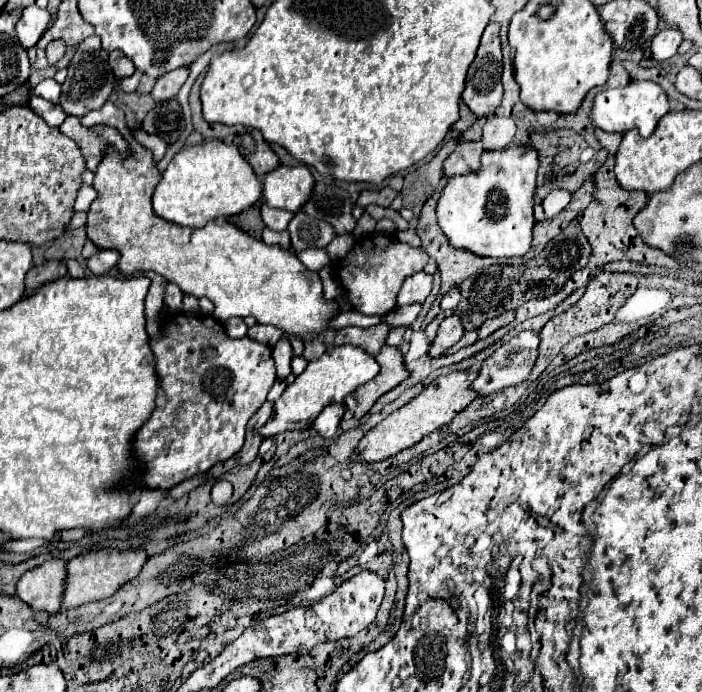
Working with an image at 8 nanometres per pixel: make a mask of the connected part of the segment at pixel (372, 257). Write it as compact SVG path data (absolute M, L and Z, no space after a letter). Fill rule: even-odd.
M373 233L359 241L345 259L337 261L333 265L337 277L345 285L349 293L349 301L355 305L355 309L363 315L387 315L395 307L397 293L407 277L411 277L417 271L423 271L429 255L419 247L411 247L407 243L401 243L389 235Z

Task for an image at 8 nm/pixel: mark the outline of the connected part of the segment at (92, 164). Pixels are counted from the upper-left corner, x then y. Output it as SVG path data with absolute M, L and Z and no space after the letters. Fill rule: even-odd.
M67 117L59 129L67 137L71 137L73 141L79 143L79 147L81 147L81 151L85 155L89 171L97 169L99 161L103 159L103 153L109 147L115 149L121 157L133 155L131 149L129 149L129 143L123 139L123 135L115 127L107 127L107 125L83 127L77 117Z

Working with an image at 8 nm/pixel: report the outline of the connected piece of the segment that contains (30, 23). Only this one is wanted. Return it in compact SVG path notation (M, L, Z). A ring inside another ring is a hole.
M37 5L27 7L27 9L23 11L23 15L21 15L21 19L17 21L17 27L15 27L17 37L19 37L19 43L21 43L25 49L33 47L33 45L41 39L41 35L43 35L45 29L49 27L49 23L51 23L49 11L39 9Z

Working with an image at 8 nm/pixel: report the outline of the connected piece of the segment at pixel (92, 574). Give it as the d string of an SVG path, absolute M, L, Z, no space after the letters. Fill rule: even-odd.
M113 549L111 553L105 551L89 551L87 555L79 555L67 563L67 573L63 581L63 599L61 599L61 613L67 609L81 607L91 601L101 601L111 597L121 585L135 579L141 571L147 555L143 551L119 551Z

